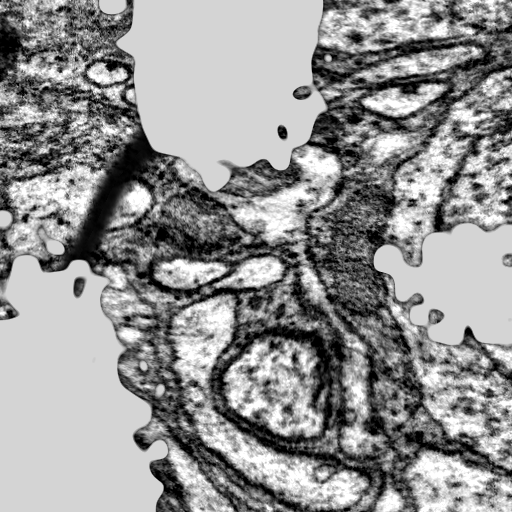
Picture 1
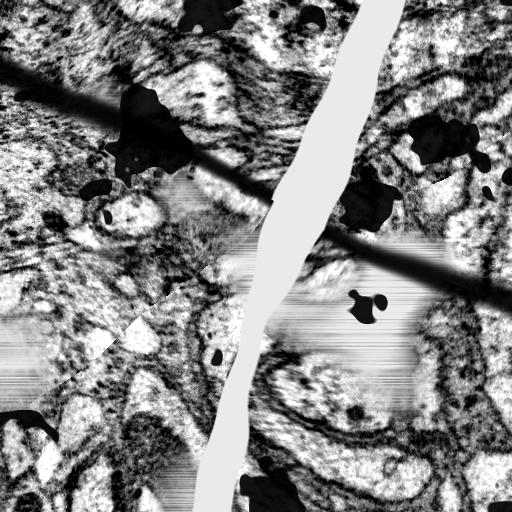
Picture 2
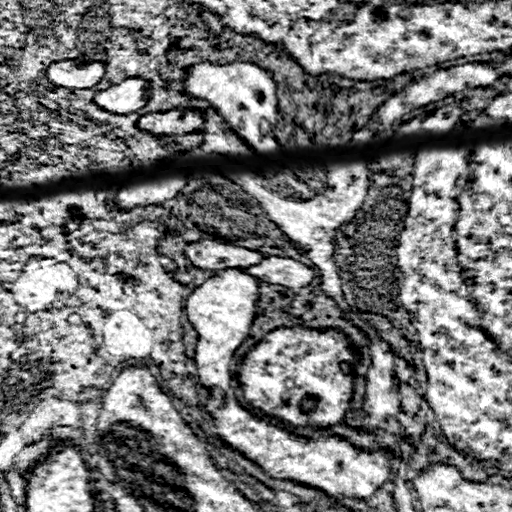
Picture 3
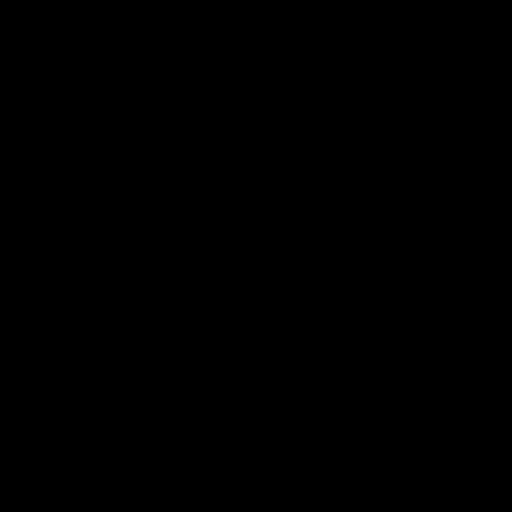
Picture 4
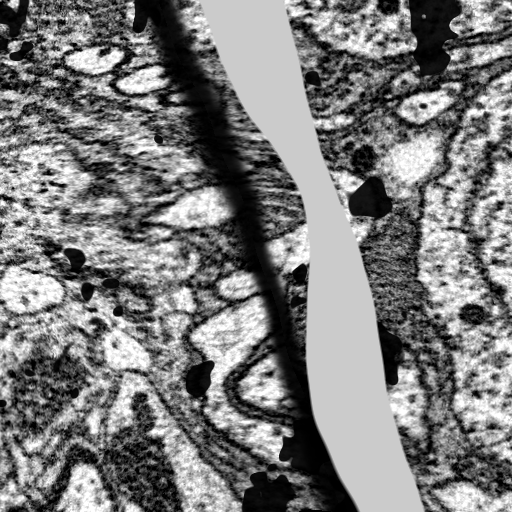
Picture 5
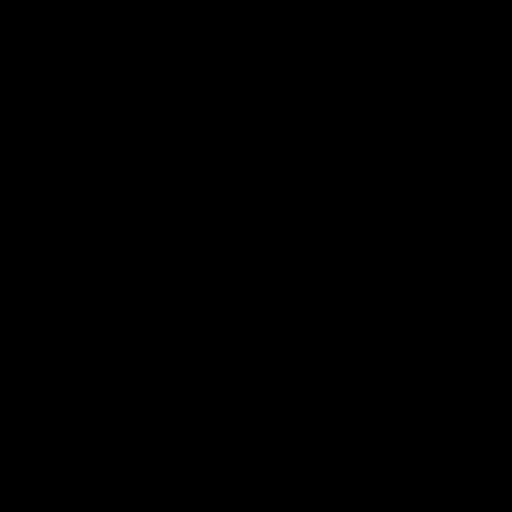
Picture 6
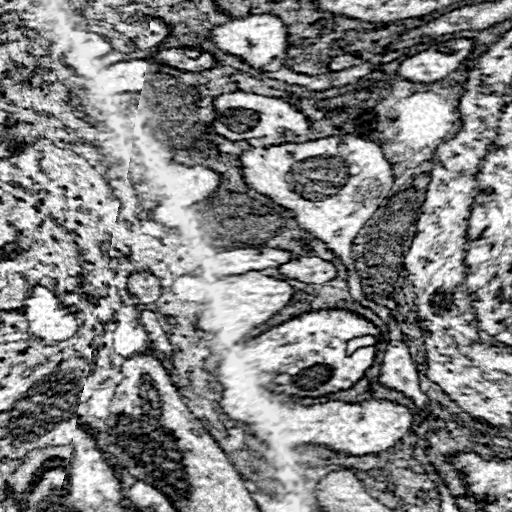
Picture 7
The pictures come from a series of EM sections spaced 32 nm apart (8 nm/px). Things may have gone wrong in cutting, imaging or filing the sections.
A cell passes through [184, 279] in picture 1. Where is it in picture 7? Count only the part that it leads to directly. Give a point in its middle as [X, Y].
[233, 261]

